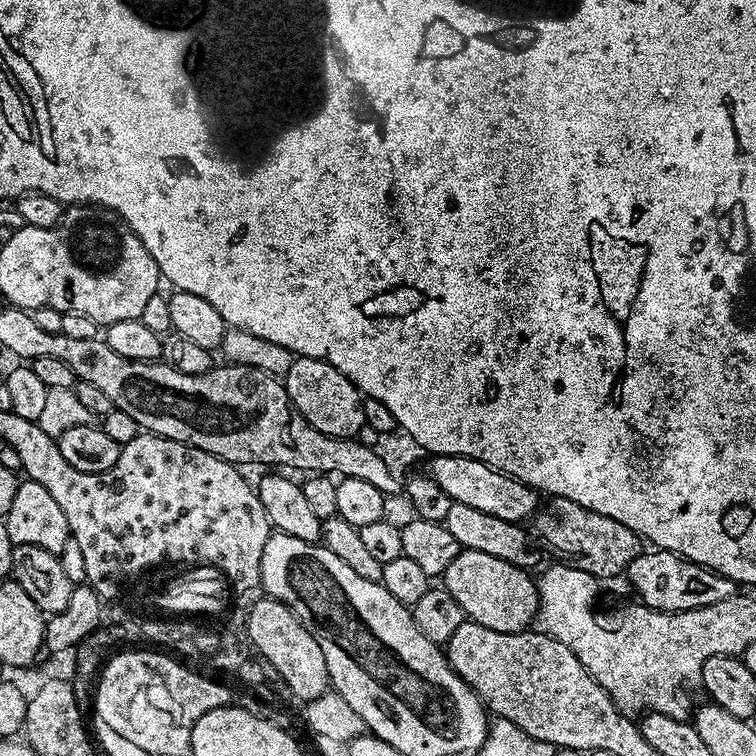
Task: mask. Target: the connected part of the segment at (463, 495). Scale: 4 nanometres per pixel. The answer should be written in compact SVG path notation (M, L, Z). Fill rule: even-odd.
M433 455L430 475L446 494L450 494L453 504L474 506L474 510L482 510L482 514L494 514L494 518L502 518L506 522L520 524L536 515L541 507L541 493L513 476L505 476L497 468L478 462L465 456ZM540 504L540 505L539 505ZM525 519L525 520L524 520Z

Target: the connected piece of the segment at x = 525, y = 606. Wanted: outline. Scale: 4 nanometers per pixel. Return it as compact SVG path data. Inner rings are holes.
M466 548L460 551L458 558L454 558L454 562L450 562L450 566L446 566L442 587L448 591L450 598L454 598L454 602L458 602L458 606L462 606L467 619L490 626L490 630L522 632L535 621L540 605L536 580L528 575L525 569L502 562L502 558Z

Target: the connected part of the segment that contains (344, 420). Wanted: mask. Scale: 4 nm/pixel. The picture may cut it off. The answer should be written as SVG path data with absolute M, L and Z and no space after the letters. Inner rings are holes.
M296 356L290 370L282 377L282 383L292 407L298 410L298 414L302 414L302 418L306 418L310 426L314 426L314 430L343 440L359 437L360 431L365 431L362 414L364 400L360 389L353 386L346 374L330 366L330 362Z

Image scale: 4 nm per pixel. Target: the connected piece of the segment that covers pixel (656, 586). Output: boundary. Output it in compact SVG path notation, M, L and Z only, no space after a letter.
M644 550L634 562L630 562L626 580L632 583L634 591L640 595L639 603L656 612L685 612L698 610L702 606L714 606L714 602L726 602L738 595L738 585L730 578L690 562L677 552Z

